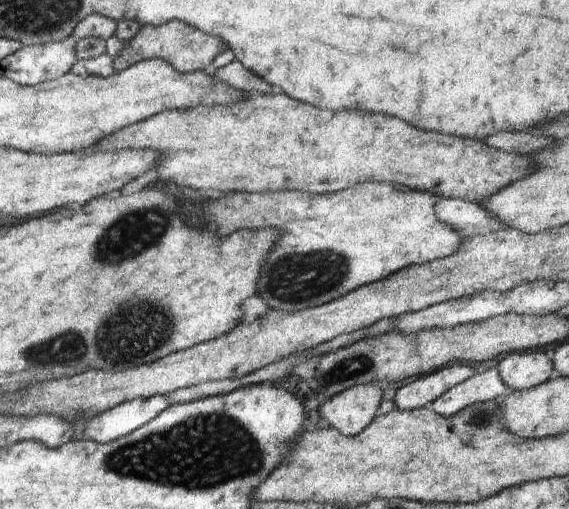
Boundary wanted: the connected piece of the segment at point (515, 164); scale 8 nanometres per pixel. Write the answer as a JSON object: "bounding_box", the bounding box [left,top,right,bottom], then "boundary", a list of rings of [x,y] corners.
{"bounding_box":[90,92,535,205],"boundary":[[[283,92],[276,95],[249,94],[247,98],[229,106],[199,105],[165,111],[103,138],[90,151],[113,152],[125,148],[159,150],[161,160],[157,166],[157,179],[163,182],[173,180],[177,186],[219,192],[302,190],[323,194],[373,182],[393,183],[439,197],[463,199],[483,205],[489,196],[517,180],[527,178],[535,170],[535,164],[527,155],[509,154],[475,139],[425,132],[385,114],[371,114],[365,110],[329,112],[293,99]]]}

